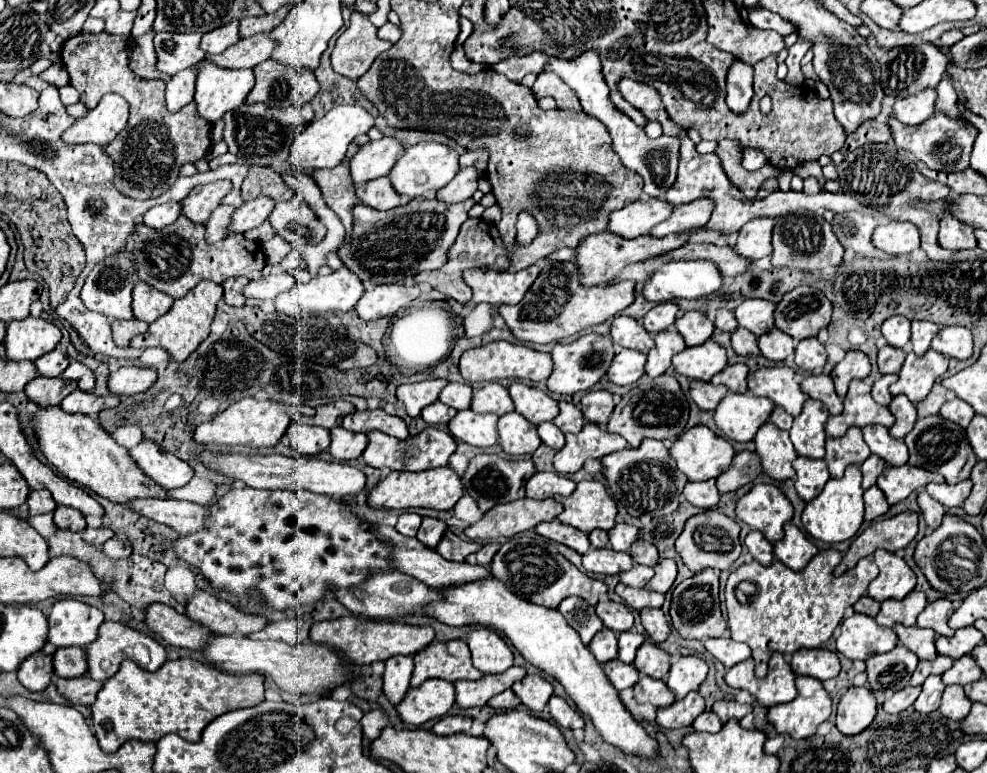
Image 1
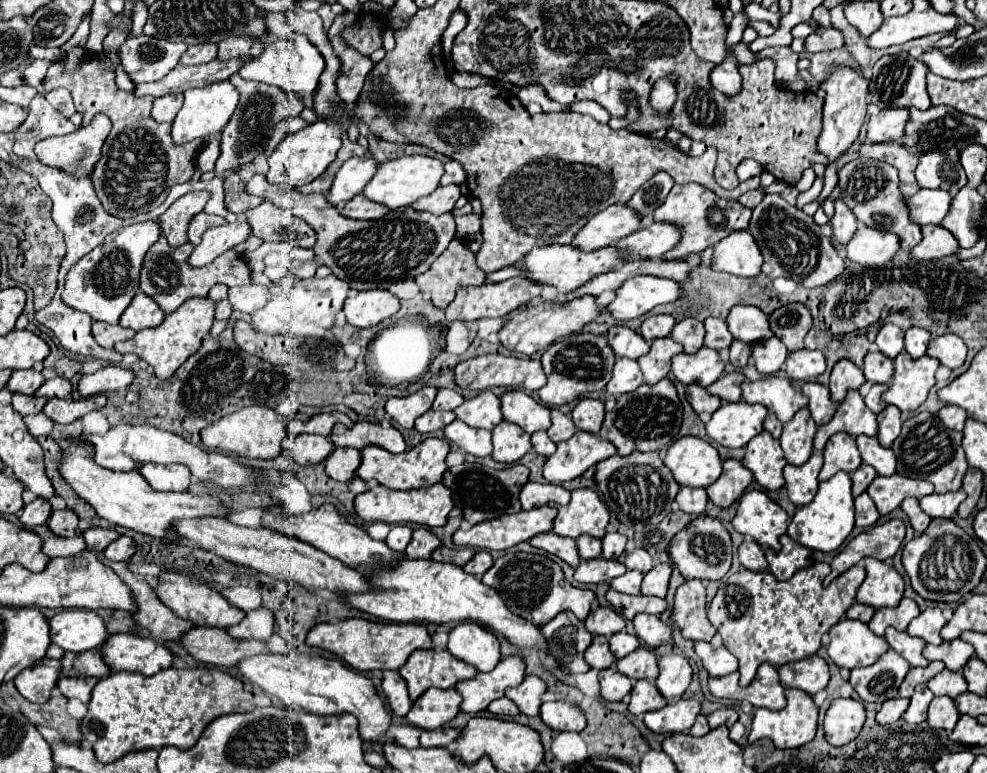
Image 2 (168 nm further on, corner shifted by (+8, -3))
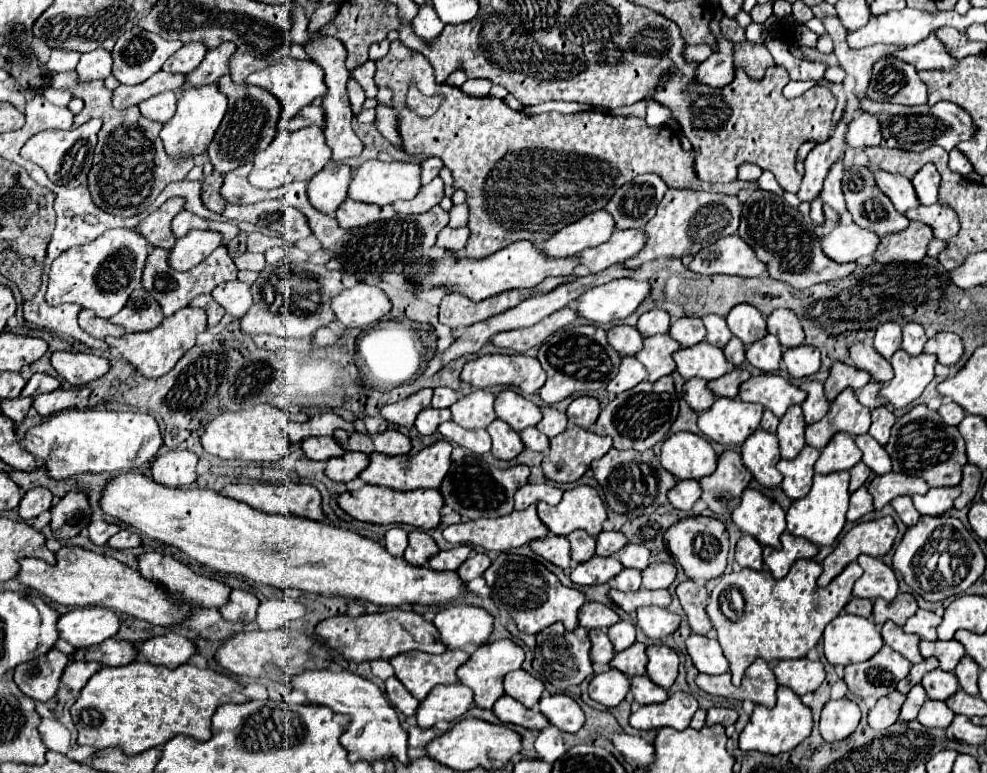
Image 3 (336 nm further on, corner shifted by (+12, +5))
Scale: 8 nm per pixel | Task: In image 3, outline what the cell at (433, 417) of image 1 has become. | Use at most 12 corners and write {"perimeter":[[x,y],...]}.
{"perimeter":[[422,410],[416,430],[434,434],[442,422],[450,420],[450,410]]}

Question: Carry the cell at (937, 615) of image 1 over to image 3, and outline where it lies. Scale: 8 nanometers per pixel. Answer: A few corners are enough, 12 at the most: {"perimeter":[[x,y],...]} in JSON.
{"perimeter":[[918,610],[904,626],[908,634],[936,640],[942,622],[930,610]]}

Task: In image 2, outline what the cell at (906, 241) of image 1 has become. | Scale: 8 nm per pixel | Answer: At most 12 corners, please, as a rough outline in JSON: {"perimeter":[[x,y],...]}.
{"perimeter":[[858,226],[846,256],[884,266],[900,250],[892,232]]}

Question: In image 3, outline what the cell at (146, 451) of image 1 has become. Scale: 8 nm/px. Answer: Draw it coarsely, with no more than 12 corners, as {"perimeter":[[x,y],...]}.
{"perimeter":[[160,454],[152,478],[168,488],[196,482],[198,456]]}

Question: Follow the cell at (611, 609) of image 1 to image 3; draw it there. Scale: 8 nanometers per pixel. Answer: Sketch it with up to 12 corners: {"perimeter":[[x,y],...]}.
{"perimeter":[[598,602],[580,608],[578,622],[586,630],[610,628],[620,618]]}

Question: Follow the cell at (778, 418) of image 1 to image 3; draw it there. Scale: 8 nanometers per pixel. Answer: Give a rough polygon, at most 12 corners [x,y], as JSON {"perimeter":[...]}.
{"perimeter":[[764,410],[760,428],[774,434],[778,418]]}

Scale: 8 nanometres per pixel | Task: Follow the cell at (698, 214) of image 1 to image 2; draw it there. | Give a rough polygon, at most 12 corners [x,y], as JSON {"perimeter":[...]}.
{"perimeter":[[652,222],[614,246],[628,260],[660,258],[680,242],[672,222]]}

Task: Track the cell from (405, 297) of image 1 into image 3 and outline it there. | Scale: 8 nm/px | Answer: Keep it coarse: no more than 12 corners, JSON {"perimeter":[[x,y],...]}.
{"perimeter":[[356,284],[332,298],[336,320],[362,328],[392,304],[378,286]]}

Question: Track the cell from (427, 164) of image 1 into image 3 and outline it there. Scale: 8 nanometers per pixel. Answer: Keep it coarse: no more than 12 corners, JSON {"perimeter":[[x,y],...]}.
{"perimeter":[[368,160],[348,198],[386,206],[420,190],[420,166]]}

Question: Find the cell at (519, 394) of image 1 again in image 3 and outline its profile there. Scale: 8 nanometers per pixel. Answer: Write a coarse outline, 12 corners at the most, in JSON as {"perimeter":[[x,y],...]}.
{"perimeter":[[514,390],[494,400],[496,416],[514,432],[536,426],[540,408]]}

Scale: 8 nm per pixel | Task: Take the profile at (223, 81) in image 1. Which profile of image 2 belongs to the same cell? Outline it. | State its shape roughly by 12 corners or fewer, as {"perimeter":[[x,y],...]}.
{"perimeter":[[230,80],[186,90],[172,122],[184,144],[218,134],[238,104]]}

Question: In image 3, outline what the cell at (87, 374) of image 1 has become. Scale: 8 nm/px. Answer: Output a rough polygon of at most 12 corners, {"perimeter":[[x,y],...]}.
{"perimeter":[[32,374],[20,396],[40,396],[60,388],[48,374]]}

